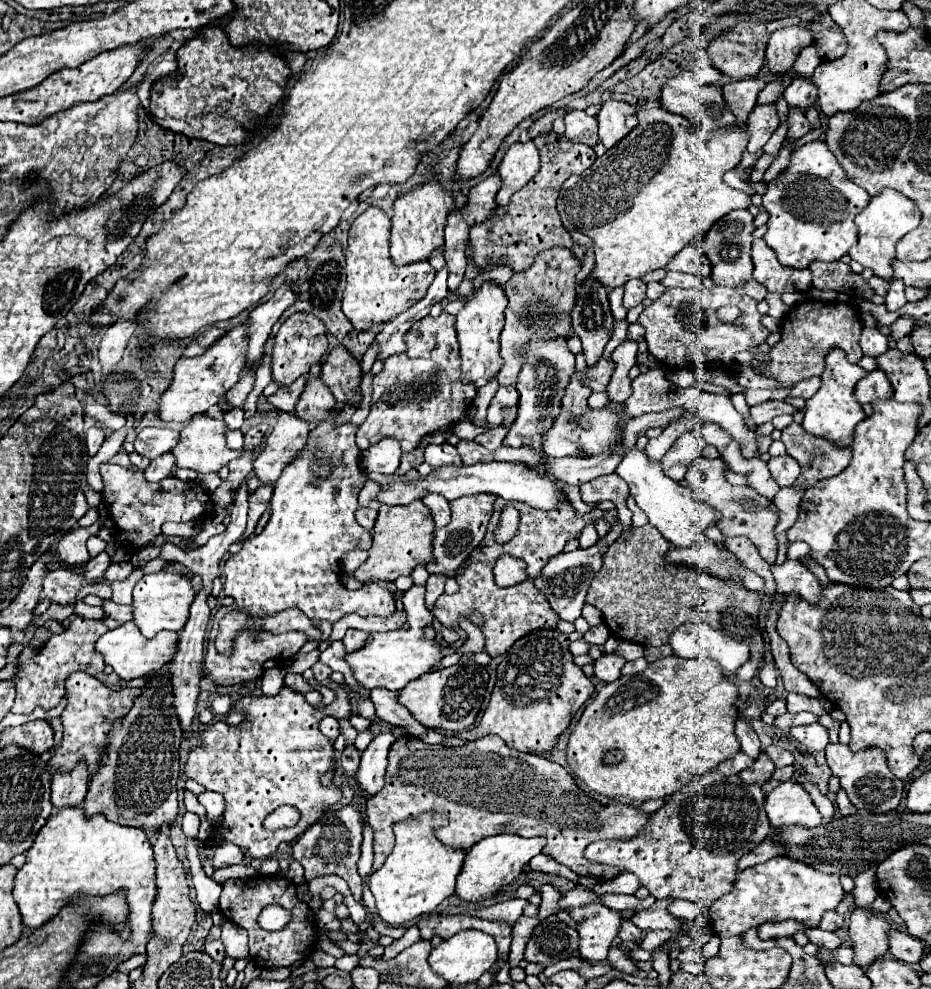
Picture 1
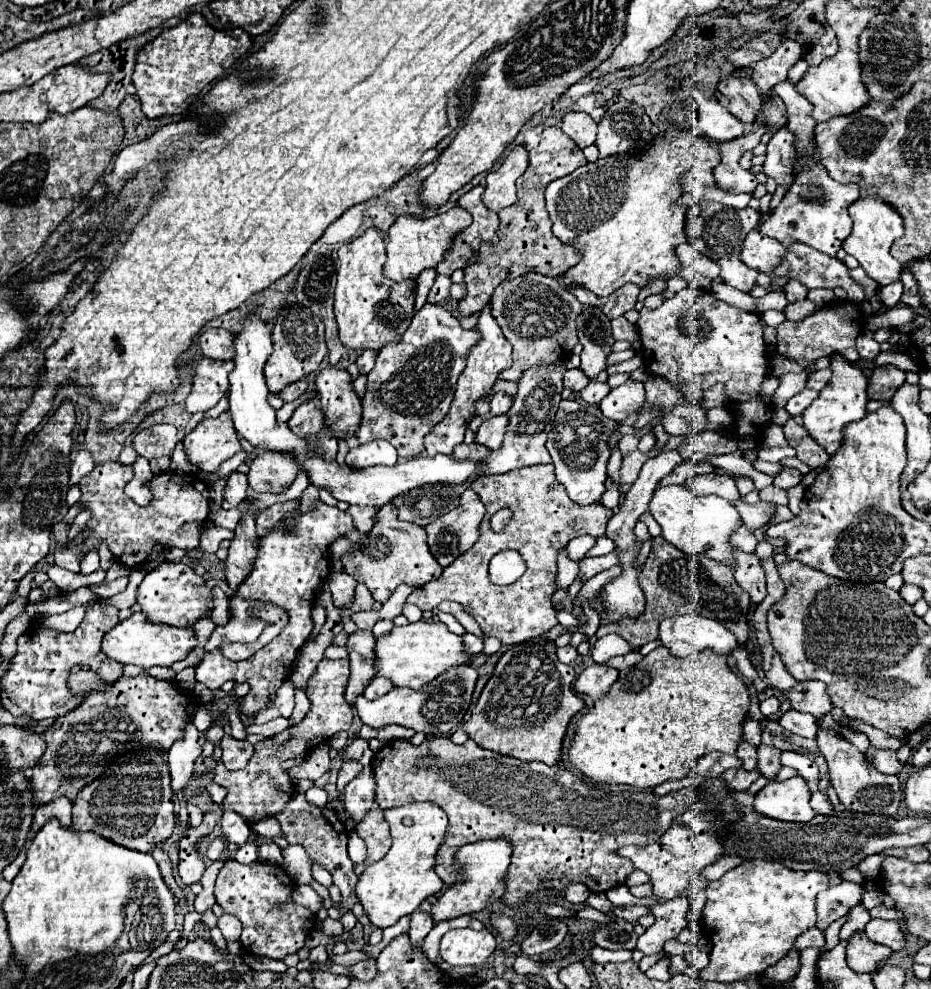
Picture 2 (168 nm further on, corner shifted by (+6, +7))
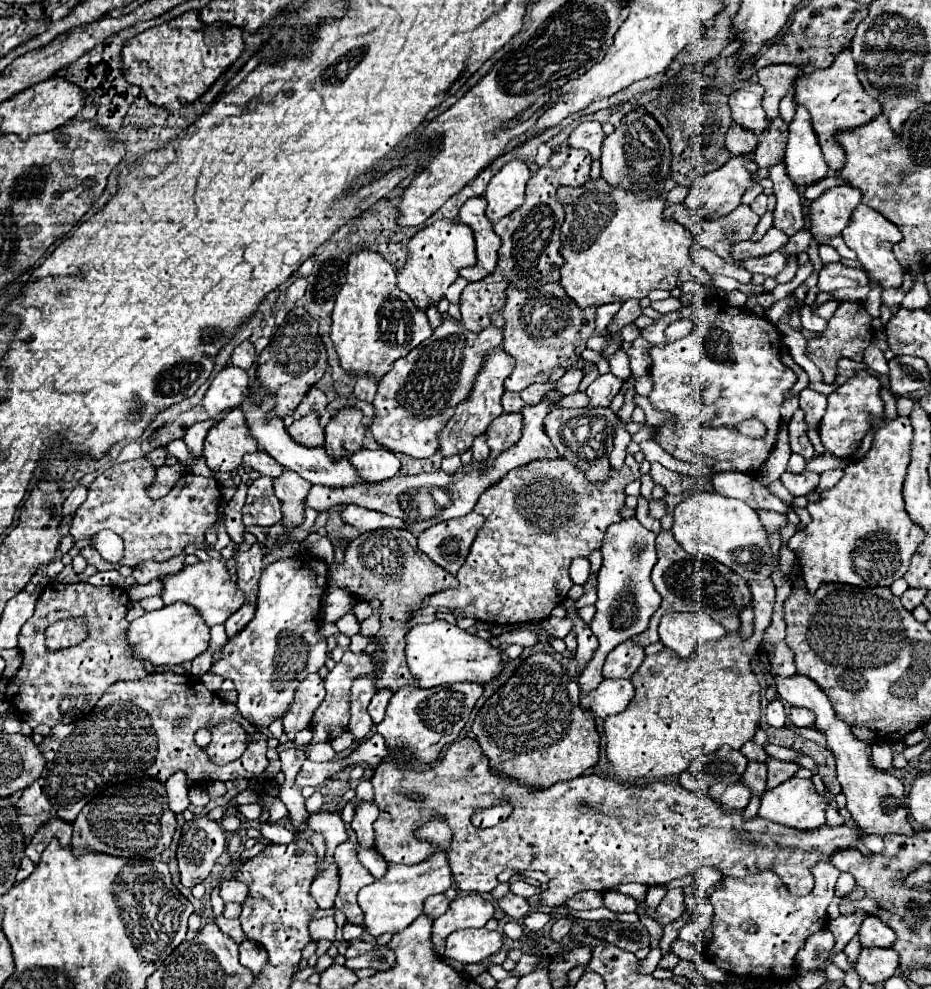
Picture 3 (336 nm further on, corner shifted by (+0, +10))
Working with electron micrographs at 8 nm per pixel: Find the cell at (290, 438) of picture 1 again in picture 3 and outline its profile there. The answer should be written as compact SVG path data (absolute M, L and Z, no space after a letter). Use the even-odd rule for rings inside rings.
M284 470L282 476L274 478L274 490L282 504L282 524L290 530L304 522L304 498L312 488L310 482L300 478L296 472Z

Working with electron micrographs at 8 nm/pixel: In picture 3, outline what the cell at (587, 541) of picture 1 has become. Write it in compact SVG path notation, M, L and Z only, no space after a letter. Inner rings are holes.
M576 558L570 566L570 578L574 584L584 586L588 582L588 574L590 574L590 562L588 558Z

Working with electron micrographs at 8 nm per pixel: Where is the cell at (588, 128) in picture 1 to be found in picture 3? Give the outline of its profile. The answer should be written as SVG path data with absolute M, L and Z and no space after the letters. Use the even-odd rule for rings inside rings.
M582 122L580 126L576 126L568 138L568 146L570 148L584 148L590 152L592 160L600 158L600 148L604 142L604 132L600 122Z

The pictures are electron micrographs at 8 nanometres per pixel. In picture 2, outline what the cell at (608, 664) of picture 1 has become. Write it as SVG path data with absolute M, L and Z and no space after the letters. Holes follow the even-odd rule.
M594 663L580 673L580 677L574 683L574 689L578 693L590 695L596 701L610 689L616 677L618 677L618 671L614 667L608 667L604 663Z

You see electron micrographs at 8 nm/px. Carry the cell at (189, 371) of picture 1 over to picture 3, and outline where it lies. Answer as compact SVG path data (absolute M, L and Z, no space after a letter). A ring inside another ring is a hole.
M226 366L222 372L218 372L202 400L202 406L210 418L216 418L220 412L240 406L240 402L244 402L244 390L248 390L248 382L248 372L236 366Z

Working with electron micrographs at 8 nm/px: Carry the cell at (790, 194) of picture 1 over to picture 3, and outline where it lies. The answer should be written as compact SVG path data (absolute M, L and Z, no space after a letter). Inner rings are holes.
M834 186L828 188L810 206L810 232L816 242L826 242L848 226L852 210L860 204L862 192L854 186Z

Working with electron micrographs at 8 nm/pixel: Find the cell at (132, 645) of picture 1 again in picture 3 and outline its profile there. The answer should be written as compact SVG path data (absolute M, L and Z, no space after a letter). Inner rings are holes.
M170 604L162 610L146 612L142 618L134 620L128 628L128 642L136 648L136 656L150 660L154 666L174 666L182 662L192 662L196 656L208 650L210 628L196 614L194 606L188 604Z

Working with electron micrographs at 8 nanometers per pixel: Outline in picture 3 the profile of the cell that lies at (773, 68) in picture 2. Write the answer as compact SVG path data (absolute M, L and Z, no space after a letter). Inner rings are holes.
M766 66L766 68L758 70L760 84L766 90L762 106L766 110L768 122L778 118L778 104L786 96L788 88L798 78L798 74L800 74L800 70L796 66Z

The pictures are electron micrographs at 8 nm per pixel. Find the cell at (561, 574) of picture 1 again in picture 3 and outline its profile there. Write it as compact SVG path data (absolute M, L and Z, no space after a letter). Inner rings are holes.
M626 518L618 524L612 524L604 534L604 542L600 548L604 564L602 570L598 572L598 586L596 586L598 602L596 602L596 614L590 622L590 630L598 638L600 646L578 680L582 694L592 692L596 684L602 682L602 664L606 654L614 646L644 632L648 628L650 616L660 608L662 598L650 580L650 572L656 564L654 538L656 534L646 530L636 518Z

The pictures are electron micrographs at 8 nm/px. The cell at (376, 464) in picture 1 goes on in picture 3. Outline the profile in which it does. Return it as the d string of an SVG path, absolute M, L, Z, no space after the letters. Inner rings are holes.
M380 448L380 450L358 450L350 456L352 466L360 470L360 476L368 484L378 484L388 478L394 478L400 472L400 460L394 452Z

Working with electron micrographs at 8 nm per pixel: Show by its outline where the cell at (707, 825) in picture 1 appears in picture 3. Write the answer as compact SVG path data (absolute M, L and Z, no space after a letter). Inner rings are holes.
M674 888L674 890L668 890L660 906L656 908L658 916L654 916L654 920L664 926L678 920L682 912L684 912L684 894L682 894L682 888Z

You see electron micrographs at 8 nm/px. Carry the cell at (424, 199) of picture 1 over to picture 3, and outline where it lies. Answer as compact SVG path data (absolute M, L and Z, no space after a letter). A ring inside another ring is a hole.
M436 220L428 228L416 232L416 236L408 244L410 254L406 266L398 272L398 288L406 292L418 310L426 310L438 304L444 296L448 286L458 278L460 268L476 264L474 252L474 234L468 226L456 224L450 220Z

